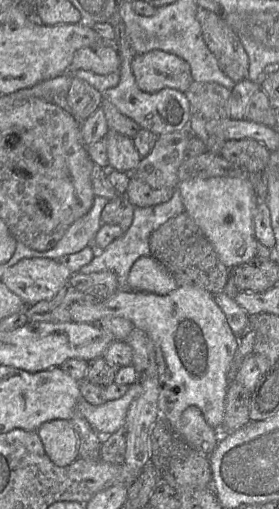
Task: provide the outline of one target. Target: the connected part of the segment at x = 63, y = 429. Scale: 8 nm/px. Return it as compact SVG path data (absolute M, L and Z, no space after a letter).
M54 419L43 423L37 430L46 454L57 466L67 466L78 457L78 437L66 419Z

